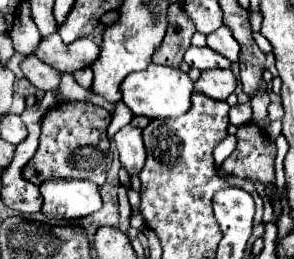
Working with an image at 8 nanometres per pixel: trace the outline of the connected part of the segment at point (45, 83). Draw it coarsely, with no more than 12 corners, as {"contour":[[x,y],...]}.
{"contour":[[34,55],[22,63],[24,77],[42,91],[60,85],[60,73]]}

